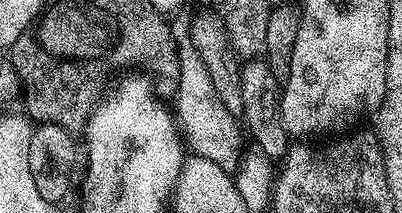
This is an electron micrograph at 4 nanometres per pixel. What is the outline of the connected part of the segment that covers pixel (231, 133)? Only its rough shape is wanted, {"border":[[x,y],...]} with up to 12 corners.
{"border":[[189,20],[171,22],[174,109],[189,150],[233,174],[244,135]]}

